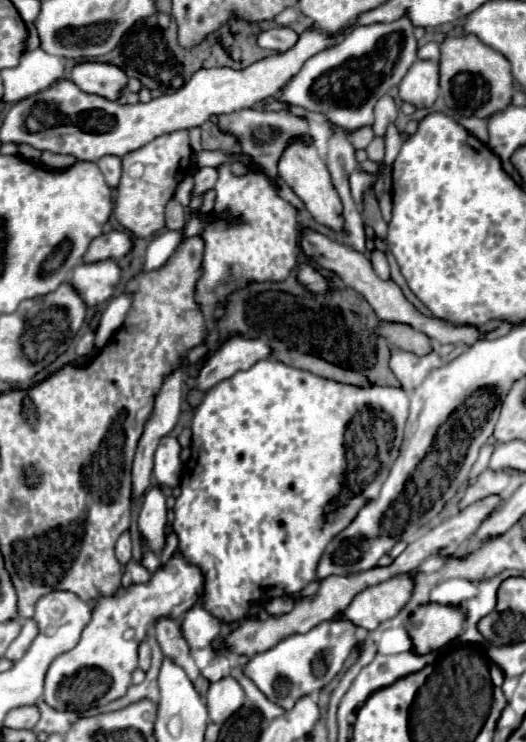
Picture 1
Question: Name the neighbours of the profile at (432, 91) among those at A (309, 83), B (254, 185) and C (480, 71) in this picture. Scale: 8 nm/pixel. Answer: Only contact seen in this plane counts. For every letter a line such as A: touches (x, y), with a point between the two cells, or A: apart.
A: touches (405, 72)
B: apart
C: touches (438, 80)

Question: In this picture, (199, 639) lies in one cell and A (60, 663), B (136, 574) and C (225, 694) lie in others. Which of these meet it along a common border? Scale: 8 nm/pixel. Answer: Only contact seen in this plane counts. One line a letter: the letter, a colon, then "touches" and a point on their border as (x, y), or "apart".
A: touches (187, 610)
B: apart
C: apart

